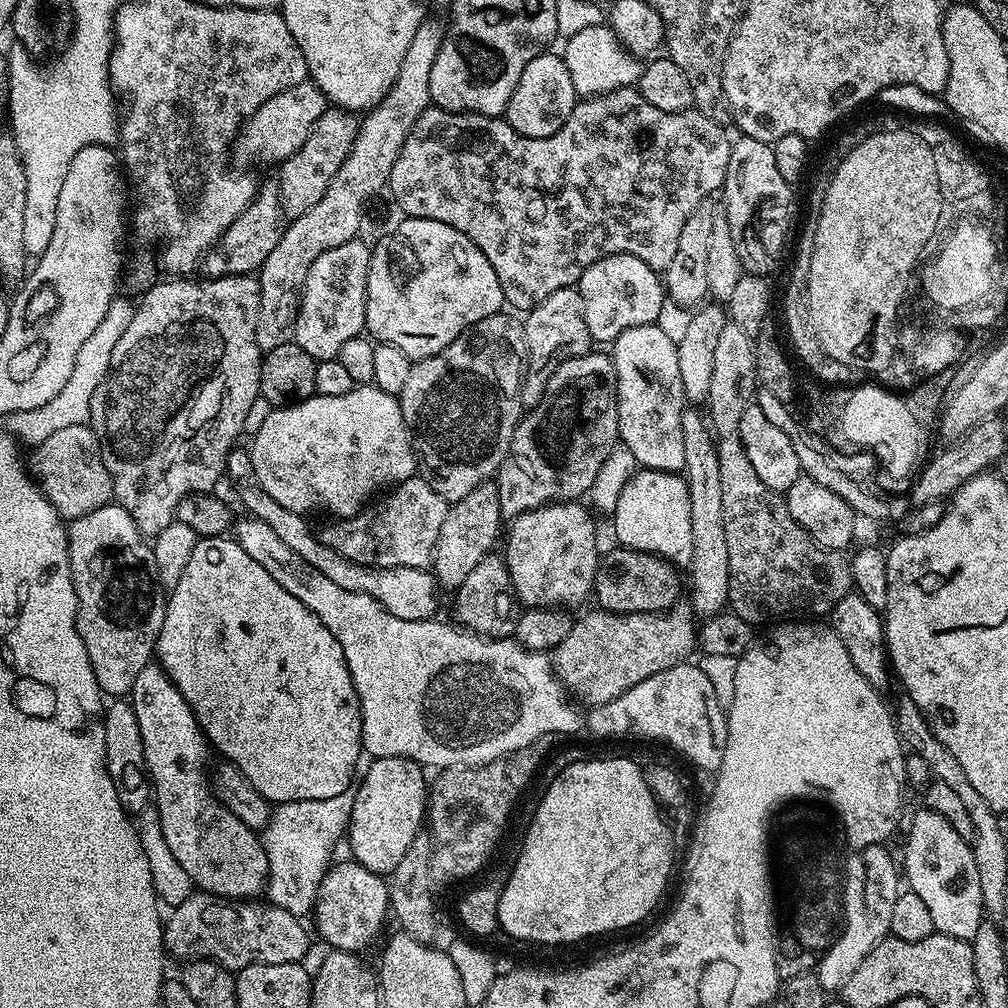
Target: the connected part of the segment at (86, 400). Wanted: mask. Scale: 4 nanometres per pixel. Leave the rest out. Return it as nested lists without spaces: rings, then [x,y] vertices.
[[[122,296],[113,297],[107,314],[96,326],[96,330],[90,334],[82,344],[75,356],[75,366],[67,378],[66,384],[57,395],[44,406],[35,407],[34,410],[15,411],[3,419],[3,429],[21,445],[36,447],[46,441],[57,431],[66,430],[69,426],[87,423],[89,418],[90,401],[94,390],[100,385],[102,378],[108,372],[110,355],[118,339],[126,332],[126,327],[133,321],[135,305]]]

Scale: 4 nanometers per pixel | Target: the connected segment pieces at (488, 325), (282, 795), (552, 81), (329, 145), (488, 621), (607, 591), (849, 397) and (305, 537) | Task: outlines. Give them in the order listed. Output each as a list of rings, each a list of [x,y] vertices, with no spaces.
[[[501,310],[490,318],[482,318],[482,322],[471,324],[461,336],[454,338],[446,350],[415,361],[398,397],[412,449],[416,451],[419,475],[449,502],[466,498],[475,488],[495,477],[508,457],[514,430],[520,425],[520,386],[526,371],[524,326],[506,313]]]
[[[227,535],[203,537],[197,539],[194,546],[194,554],[190,554],[190,562],[186,562],[186,571],[182,578],[178,578],[178,586],[174,586],[167,593],[164,606],[164,621],[162,630],[156,639],[155,659],[158,661],[164,672],[178,686],[182,698],[190,706],[190,710],[196,715],[196,720],[200,723],[200,728],[208,738],[208,743],[213,749],[221,752],[223,759],[229,764],[233,764],[273,805],[289,804],[299,800],[321,800],[322,798],[334,798],[334,794],[342,794],[353,787],[354,777],[357,775],[356,763],[362,757],[362,710],[360,709],[360,699],[354,690],[354,682],[350,678],[350,670],[346,666],[346,654],[342,654],[342,646],[326,626],[290,590],[282,590],[246,550],[237,544],[235,539]]]
[[[546,50],[538,54],[531,62],[526,62],[526,70],[522,70],[522,78],[518,78],[518,86],[514,86],[514,94],[510,94],[510,102],[506,106],[503,119],[515,132],[530,138],[546,138],[558,130],[570,118],[578,97],[574,90],[574,82],[570,78],[570,70],[566,70],[563,55]]]
[[[325,110],[322,118],[314,122],[314,130],[310,130],[306,142],[302,142],[302,146],[298,146],[298,150],[279,165],[280,209],[289,221],[296,220],[306,214],[310,206],[318,206],[318,202],[322,202],[322,194],[326,194],[334,174],[338,174],[338,166],[346,162],[346,154],[350,154],[359,129],[360,120],[355,115],[344,110]]]
[[[489,554],[478,562],[478,566],[467,575],[460,588],[455,589],[456,601],[452,604],[455,623],[476,636],[486,636],[490,640],[508,638],[516,631],[516,623],[521,609],[518,607],[512,579],[503,555]]]
[[[623,546],[615,547],[601,555],[600,565],[596,567],[594,600],[597,600],[596,604],[601,609],[608,613],[626,615],[635,612],[661,613],[672,608],[681,599],[677,565],[649,552],[639,552]]]
[[[951,367],[924,380],[905,395],[906,401],[900,397],[903,395],[876,384],[854,391],[850,390],[851,387],[840,386],[833,391],[836,392],[833,396],[826,392],[817,394],[819,387],[814,385],[808,390],[813,396],[812,426],[820,437],[840,452],[852,454],[870,450],[876,454],[884,470],[883,486],[890,492],[907,491],[911,478],[927,459],[930,438],[934,436],[948,386],[956,380],[954,373],[955,369]]]
[[[239,446],[233,447],[229,451],[226,468],[231,475],[233,472],[234,475],[240,476],[245,472],[245,476],[240,480],[240,500],[248,507],[247,515],[253,520],[266,522],[266,526],[270,526],[270,530],[274,530],[274,534],[278,534],[278,538],[286,542],[290,550],[294,550],[294,554],[306,558],[306,562],[310,562],[314,570],[326,574],[330,582],[342,586],[342,590],[350,590],[374,598],[382,607],[390,610],[394,618],[430,620],[437,615],[438,583],[431,571],[422,568],[368,568],[364,564],[342,558],[338,550],[326,546],[326,542],[320,540],[317,529],[315,527],[312,529],[308,525],[309,517],[305,513],[286,510],[286,506],[274,502],[274,498],[270,498],[270,494],[266,494],[266,490],[262,490],[262,486],[248,475],[252,471],[252,457],[245,449],[243,452]]]

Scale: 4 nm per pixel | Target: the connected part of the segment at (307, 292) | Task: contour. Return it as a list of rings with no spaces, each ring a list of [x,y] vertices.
[[[363,239],[342,242],[342,246],[334,246],[334,250],[326,250],[326,254],[318,254],[310,266],[304,279],[304,287],[300,293],[300,309],[296,319],[296,335],[294,343],[302,346],[306,354],[316,361],[337,359],[345,342],[361,335],[365,331],[366,298],[368,297],[368,267],[372,257],[372,248],[364,245]]]

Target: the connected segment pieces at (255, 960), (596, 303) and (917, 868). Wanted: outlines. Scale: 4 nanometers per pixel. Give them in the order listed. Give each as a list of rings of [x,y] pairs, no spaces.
[[[194,892],[182,903],[173,907],[173,912],[164,924],[165,951],[181,960],[215,960],[231,972],[237,972],[254,964],[299,964],[308,952],[308,932],[301,917],[282,910],[276,904],[260,900],[217,900],[211,893]]]
[[[614,254],[586,266],[580,276],[578,291],[582,298],[582,318],[586,318],[586,330],[590,330],[593,341],[600,346],[611,345],[626,330],[634,326],[646,326],[656,323],[666,299],[666,289],[661,273],[656,272],[642,258],[634,258],[630,254]]]
[[[925,807],[919,811],[913,814],[912,825],[908,828],[904,864],[902,860],[903,879],[907,887],[926,902],[937,932],[971,942],[974,934],[978,934],[978,926],[986,920],[972,845],[946,822],[946,818],[942,818],[942,814]]]

